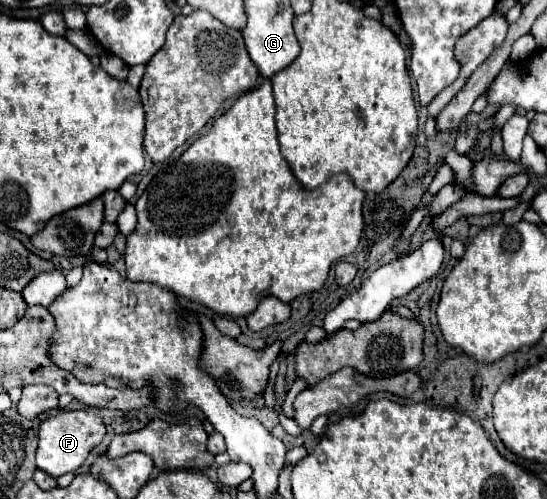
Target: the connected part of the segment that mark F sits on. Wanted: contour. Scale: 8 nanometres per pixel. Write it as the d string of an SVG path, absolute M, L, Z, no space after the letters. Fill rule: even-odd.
M67 410L45 420L39 426L39 448L37 448L37 468L59 478L67 472L75 472L89 456L89 452L101 444L105 436L105 422L91 410Z

